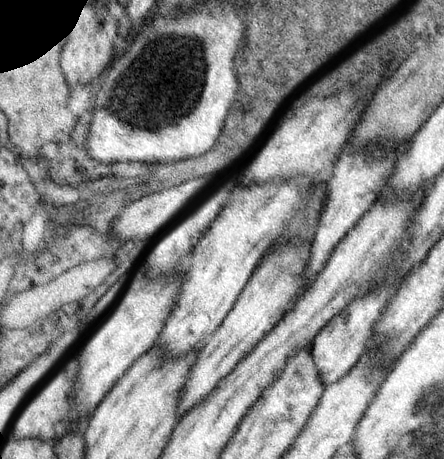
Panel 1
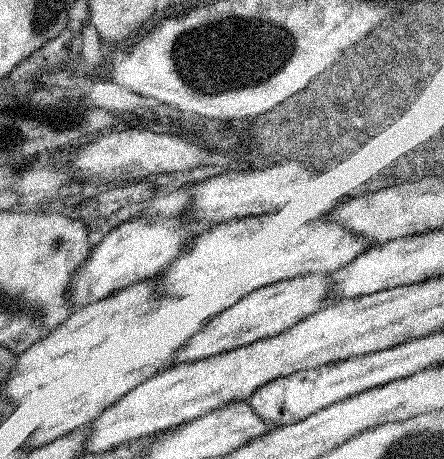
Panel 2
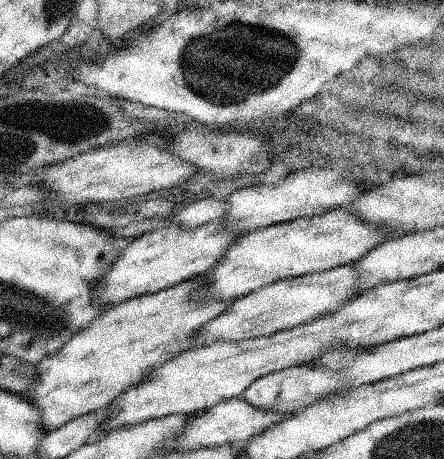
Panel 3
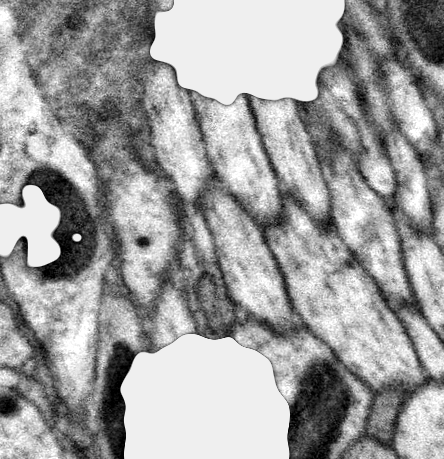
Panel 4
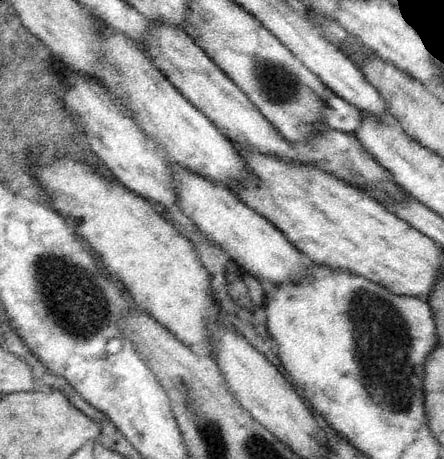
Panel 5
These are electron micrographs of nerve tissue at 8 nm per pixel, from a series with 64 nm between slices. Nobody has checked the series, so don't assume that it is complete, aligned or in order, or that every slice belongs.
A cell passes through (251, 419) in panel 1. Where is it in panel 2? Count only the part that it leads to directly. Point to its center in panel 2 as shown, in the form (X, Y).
(209, 438)

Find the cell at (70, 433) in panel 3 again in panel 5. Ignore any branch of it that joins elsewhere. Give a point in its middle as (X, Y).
(404, 205)

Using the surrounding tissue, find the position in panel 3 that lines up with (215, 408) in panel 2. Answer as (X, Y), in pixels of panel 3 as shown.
(209, 400)

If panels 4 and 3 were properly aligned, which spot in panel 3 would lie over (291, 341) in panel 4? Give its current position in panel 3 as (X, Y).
(106, 291)

